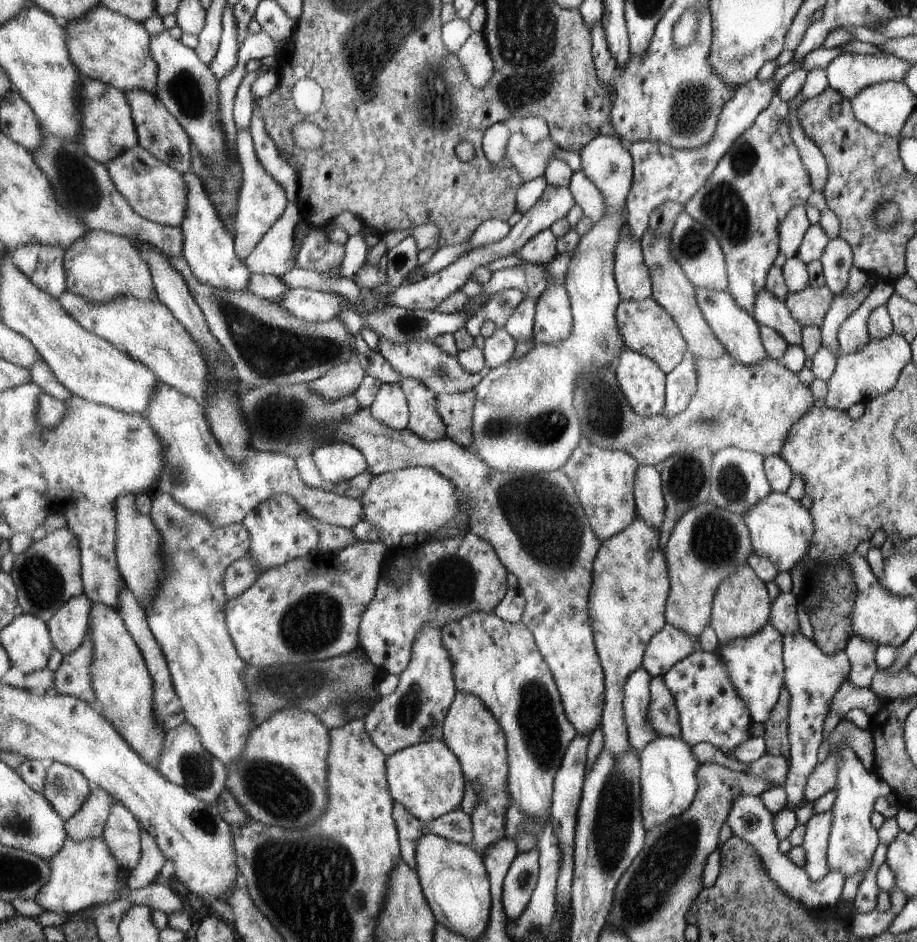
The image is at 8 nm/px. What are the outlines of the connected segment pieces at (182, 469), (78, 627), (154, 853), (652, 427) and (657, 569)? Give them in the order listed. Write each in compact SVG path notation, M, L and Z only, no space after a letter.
M160 381L156 384L155 391L148 403L147 411L142 416L155 430L163 444L164 457L163 471L155 487L155 491L168 493L178 503L195 512L196 515L208 519L216 527L223 527L241 523L244 516L252 512L258 504L262 504L271 498L272 495L290 495L302 508L303 514L309 514L324 524L334 525L351 529L364 516L364 510L360 498L355 499L338 495L334 491L323 491L322 489L310 488L298 475L295 460L282 453L261 453L250 449L247 457L240 465L233 463L218 444L216 437L210 432L207 418L203 414L203 408L192 398L180 392L177 388Z
M83 592L63 604L46 623L53 648L62 656L72 654L84 642L91 608L92 604Z
M142 826L140 838L141 855L139 863L125 880L125 883L131 889L141 889L160 881L160 870L162 870L166 860L153 836Z
M728 355L715 359L694 358L697 374L696 392L692 400L689 400L688 406L676 416L671 417L664 415L647 417L634 412L620 390L614 364L591 371L586 369L585 373L580 373L577 387L573 392L573 403L582 425L581 434L596 446L627 452L640 465L655 465L658 468L669 456L702 447L706 447L712 456L721 448L738 447L766 458L779 454L793 424L800 416L807 413L809 408L814 407L815 399L810 389L802 384L798 375L788 370L782 361L767 357L757 365L743 365Z
M634 519L621 533L603 540L595 556L587 611L605 680L601 714L603 746L614 756L633 750L623 717L623 688L631 673L642 666L643 654L652 636L667 623L665 606L669 586L659 533L642 519Z

